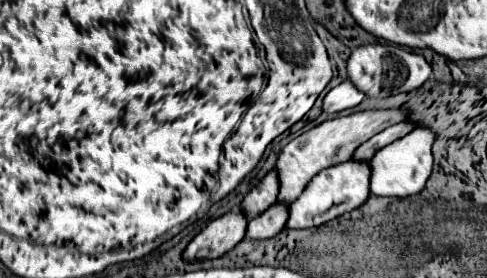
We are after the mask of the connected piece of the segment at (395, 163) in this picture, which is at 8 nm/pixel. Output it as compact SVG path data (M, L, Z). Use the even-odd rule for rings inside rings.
M416 128L412 134L406 134L404 138L398 138L396 142L380 148L376 156L372 158L372 178L370 178L370 190L376 196L396 196L406 198L418 194L426 180L432 174L432 144L436 140L436 134L430 128Z

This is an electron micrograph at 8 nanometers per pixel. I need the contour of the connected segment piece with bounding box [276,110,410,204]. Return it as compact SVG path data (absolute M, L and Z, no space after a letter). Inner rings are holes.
M364 110L364 112L352 112L348 116L338 116L332 120L326 120L308 132L294 138L278 156L278 176L280 176L280 194L278 200L284 204L292 204L306 188L306 184L324 168L334 166L338 162L350 160L358 146L368 142L372 136L382 132L384 128L408 120L408 110Z

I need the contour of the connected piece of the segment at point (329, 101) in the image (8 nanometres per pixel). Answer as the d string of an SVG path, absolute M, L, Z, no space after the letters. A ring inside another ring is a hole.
M344 80L340 86L332 88L332 90L324 96L324 112L336 114L336 112L354 108L354 106L358 106L364 98L366 98L364 92L360 92L352 82Z

